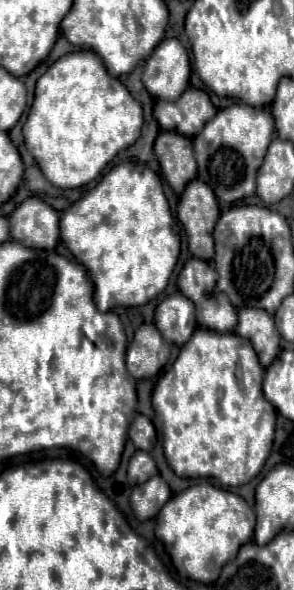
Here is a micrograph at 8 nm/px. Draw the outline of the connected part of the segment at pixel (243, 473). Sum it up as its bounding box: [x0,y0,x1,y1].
[152,328,276,486]

